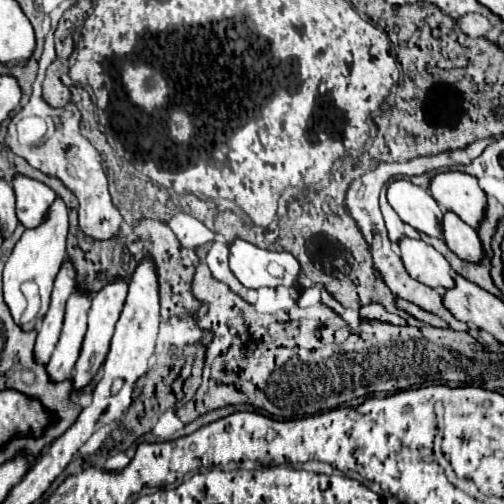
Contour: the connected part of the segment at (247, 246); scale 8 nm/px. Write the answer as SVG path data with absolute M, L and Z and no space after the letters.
M234 239L232 245L230 245L230 269L232 273L238 277L238 281L244 285L244 287L250 287L250 289L258 289L258 287L286 287L290 291L290 297L294 301L300 299L302 295L302 285L300 285L300 273L302 273L302 267L298 263L298 259L290 253L280 253L280 251L266 251L266 249L260 249L248 241L242 241L242 239Z

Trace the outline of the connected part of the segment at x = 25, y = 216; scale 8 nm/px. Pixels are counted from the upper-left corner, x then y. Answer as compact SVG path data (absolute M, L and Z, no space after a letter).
M16 175L12 181L16 193L16 217L26 229L40 227L46 221L50 205L56 199L56 193L40 181L34 181L24 175Z

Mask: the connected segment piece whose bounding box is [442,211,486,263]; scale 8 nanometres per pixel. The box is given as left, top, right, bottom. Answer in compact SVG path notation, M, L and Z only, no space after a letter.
M444 213L442 221L442 231L444 231L444 241L446 245L460 257L470 263L480 263L486 253L482 247L482 241L478 237L478 231L466 225L458 215L454 213Z

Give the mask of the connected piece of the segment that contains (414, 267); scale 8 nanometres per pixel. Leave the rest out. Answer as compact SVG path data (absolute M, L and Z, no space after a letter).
M404 237L400 241L400 251L406 271L410 273L412 279L438 291L446 291L454 287L454 271L450 263L432 245L420 239Z

